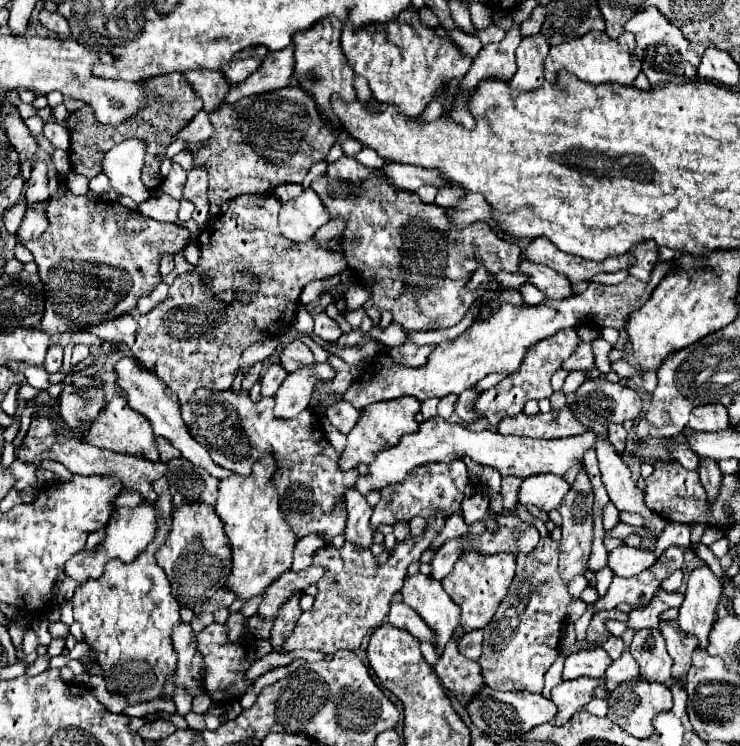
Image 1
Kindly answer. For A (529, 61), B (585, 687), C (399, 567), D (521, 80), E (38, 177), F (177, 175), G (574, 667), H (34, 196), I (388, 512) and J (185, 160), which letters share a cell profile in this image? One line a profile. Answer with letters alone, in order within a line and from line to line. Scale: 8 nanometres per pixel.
A D
B
C
E H
F
G
I
J

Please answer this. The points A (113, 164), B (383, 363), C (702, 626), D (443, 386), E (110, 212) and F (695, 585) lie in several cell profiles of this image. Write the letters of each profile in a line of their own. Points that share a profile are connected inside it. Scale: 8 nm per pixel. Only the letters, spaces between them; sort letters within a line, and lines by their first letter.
A
B D
C F
E

